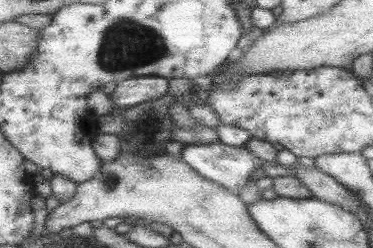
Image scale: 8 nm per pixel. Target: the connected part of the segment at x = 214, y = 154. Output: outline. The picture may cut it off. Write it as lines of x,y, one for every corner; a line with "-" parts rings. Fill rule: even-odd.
225,143
193,144
186,145
179,156
197,174
205,180
209,180
230,190
239,192
244,186
251,183
249,176
258,168
262,168
266,162
257,158
249,149
243,147
229,146

